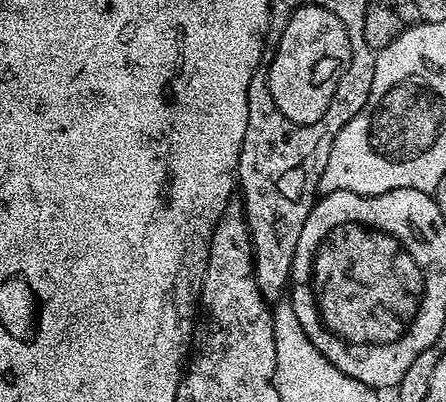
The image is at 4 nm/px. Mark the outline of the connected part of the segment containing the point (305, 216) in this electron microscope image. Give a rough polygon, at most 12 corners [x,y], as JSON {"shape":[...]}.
{"shape":[[348,68],[316,123],[249,80],[237,190],[257,288],[284,297],[333,140],[369,100]]}

